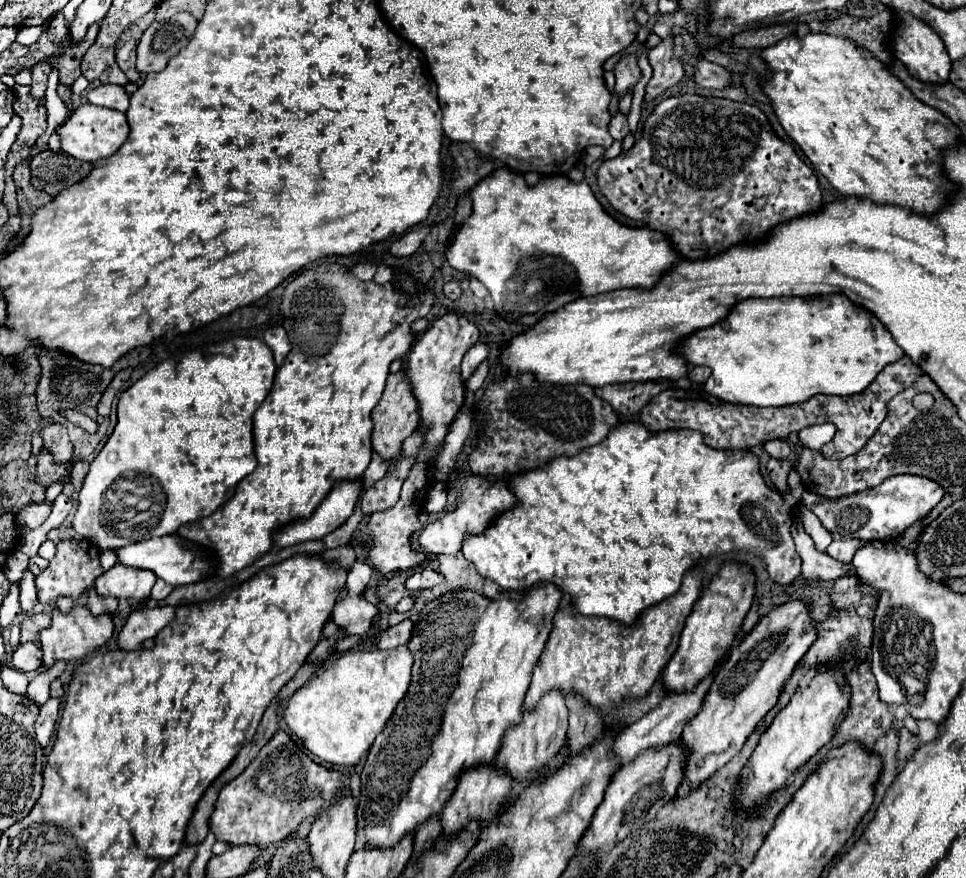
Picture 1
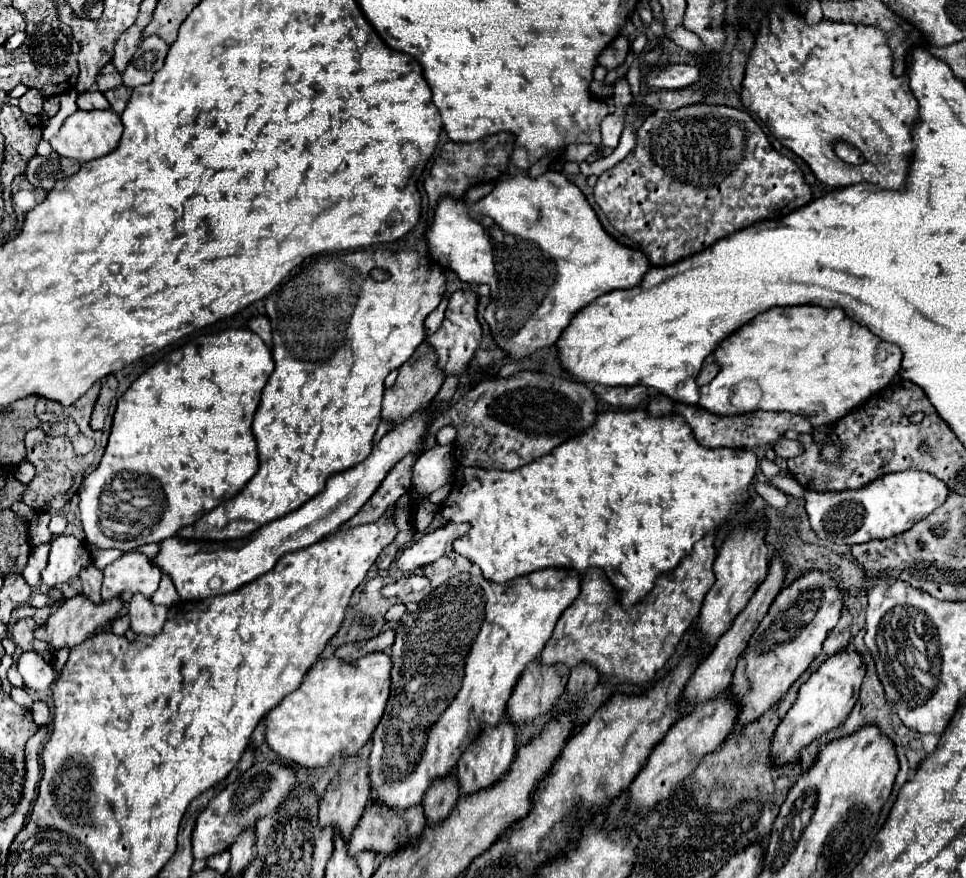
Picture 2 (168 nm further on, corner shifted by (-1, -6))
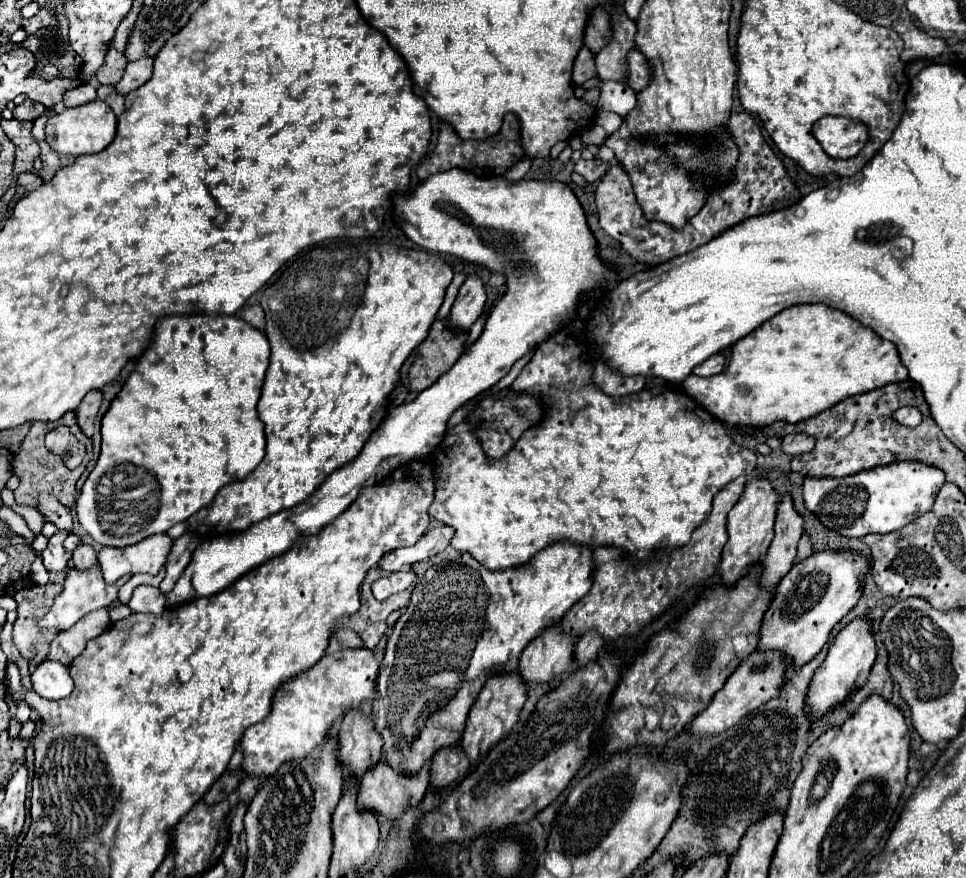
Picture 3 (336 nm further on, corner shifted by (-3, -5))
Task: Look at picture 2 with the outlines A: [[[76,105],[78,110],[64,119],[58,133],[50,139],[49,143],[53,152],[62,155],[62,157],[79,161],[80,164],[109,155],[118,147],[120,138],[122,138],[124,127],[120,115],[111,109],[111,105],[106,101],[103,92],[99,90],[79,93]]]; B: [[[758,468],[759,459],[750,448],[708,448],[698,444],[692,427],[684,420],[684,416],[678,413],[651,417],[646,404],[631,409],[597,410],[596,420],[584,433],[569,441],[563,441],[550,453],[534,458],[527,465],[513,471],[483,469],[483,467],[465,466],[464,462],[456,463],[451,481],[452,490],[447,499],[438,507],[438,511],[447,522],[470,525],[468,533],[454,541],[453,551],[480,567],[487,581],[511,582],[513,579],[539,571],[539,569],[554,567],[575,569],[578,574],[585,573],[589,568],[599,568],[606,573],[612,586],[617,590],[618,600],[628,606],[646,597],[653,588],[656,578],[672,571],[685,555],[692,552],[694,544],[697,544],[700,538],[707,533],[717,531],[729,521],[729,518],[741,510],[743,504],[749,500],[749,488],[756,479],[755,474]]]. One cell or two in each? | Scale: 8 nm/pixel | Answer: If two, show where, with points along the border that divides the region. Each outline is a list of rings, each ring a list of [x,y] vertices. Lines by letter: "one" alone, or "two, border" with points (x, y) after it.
A: two, border (110, 108), (94, 109), (78, 109)
B: one

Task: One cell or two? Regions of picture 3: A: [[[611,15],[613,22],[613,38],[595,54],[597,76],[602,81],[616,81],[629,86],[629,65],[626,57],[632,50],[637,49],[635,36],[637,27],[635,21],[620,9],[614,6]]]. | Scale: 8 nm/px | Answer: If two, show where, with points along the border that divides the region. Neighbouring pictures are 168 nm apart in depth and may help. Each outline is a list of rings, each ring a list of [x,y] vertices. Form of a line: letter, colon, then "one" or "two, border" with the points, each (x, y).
A: one

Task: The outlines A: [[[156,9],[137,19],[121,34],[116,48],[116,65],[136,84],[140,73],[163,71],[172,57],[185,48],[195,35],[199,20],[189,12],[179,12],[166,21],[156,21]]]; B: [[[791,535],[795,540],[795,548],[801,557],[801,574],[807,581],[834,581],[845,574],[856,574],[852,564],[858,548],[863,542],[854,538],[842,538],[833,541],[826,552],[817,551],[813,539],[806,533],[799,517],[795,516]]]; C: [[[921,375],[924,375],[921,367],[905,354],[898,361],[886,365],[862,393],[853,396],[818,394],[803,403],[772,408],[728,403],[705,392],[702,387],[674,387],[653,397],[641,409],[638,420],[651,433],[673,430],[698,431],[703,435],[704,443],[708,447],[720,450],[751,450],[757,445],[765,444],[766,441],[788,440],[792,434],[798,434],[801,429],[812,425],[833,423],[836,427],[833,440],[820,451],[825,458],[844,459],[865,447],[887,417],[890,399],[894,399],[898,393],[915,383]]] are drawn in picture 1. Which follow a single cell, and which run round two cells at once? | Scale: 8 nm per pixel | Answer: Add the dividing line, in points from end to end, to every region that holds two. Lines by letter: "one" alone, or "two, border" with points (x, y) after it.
A: two, border (155, 21), (142, 33), (136, 44), (135, 67), (140, 72)
B: two, border (826, 551), (833, 559), (851, 564)
C: one

